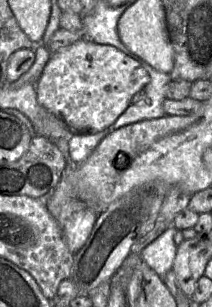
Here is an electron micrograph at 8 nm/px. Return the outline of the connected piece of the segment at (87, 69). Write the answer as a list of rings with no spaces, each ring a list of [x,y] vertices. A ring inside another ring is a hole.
[[[84,37],[72,45],[51,53],[35,86],[36,98],[47,112],[62,119],[74,134],[90,134],[105,131],[129,107],[132,97],[149,82],[147,71],[136,60],[106,44],[97,44]]]

